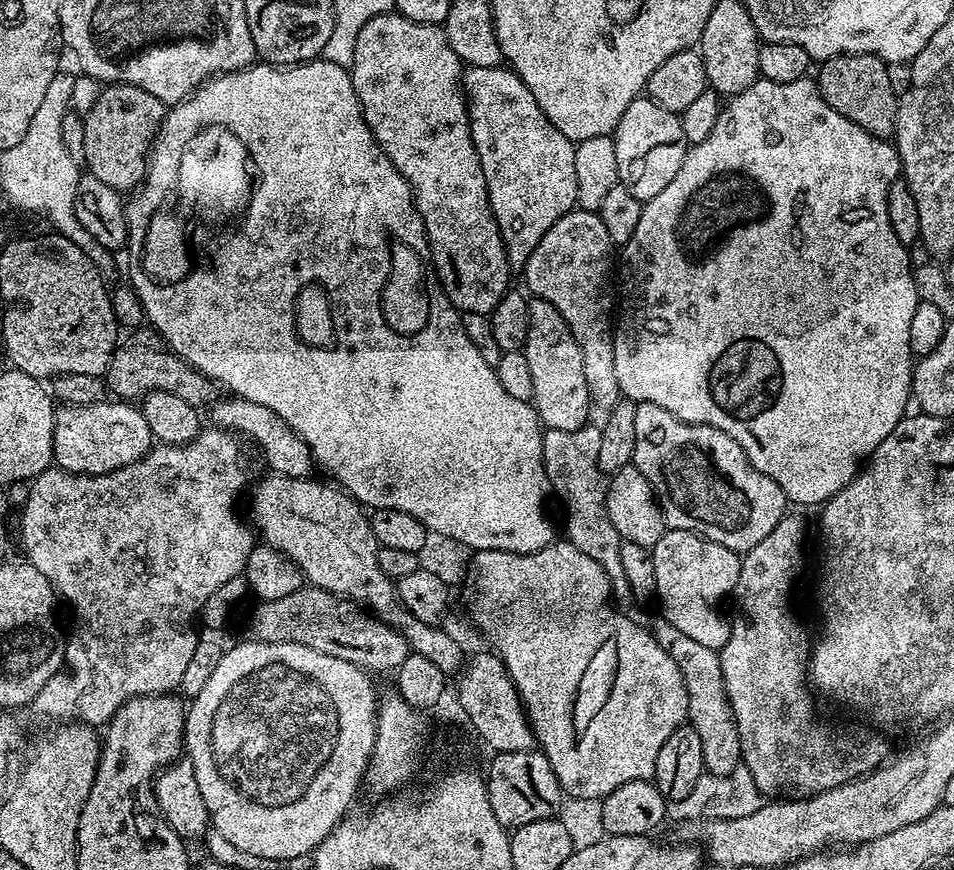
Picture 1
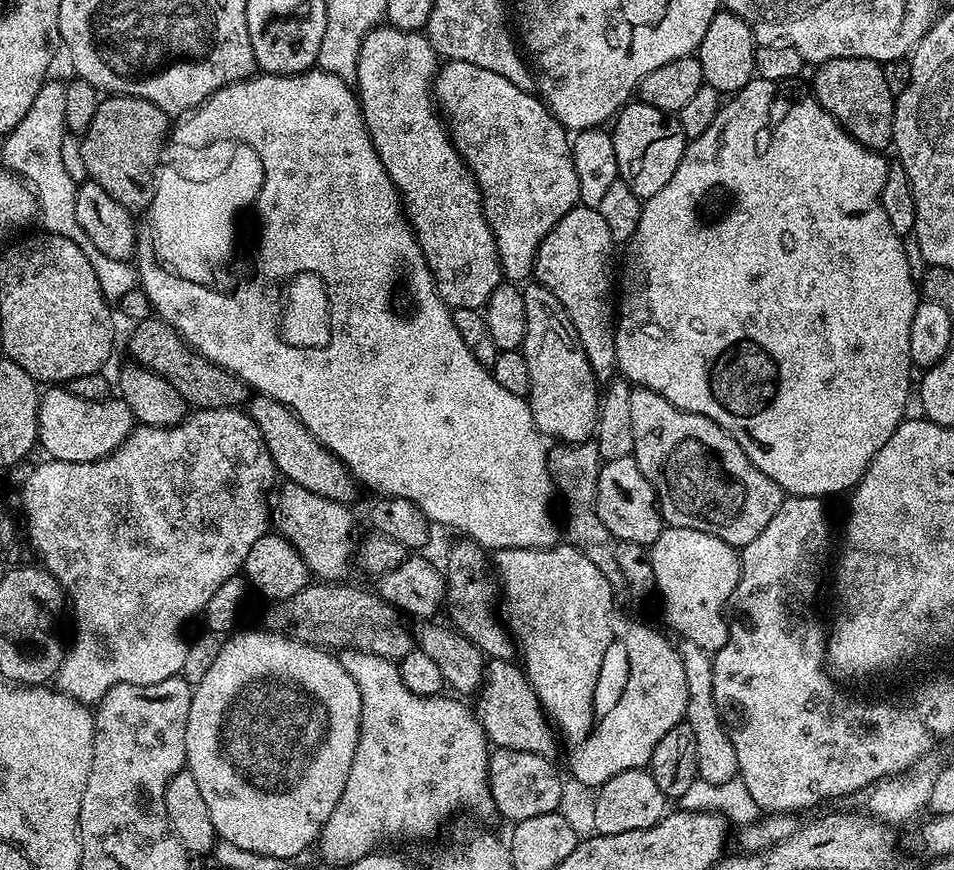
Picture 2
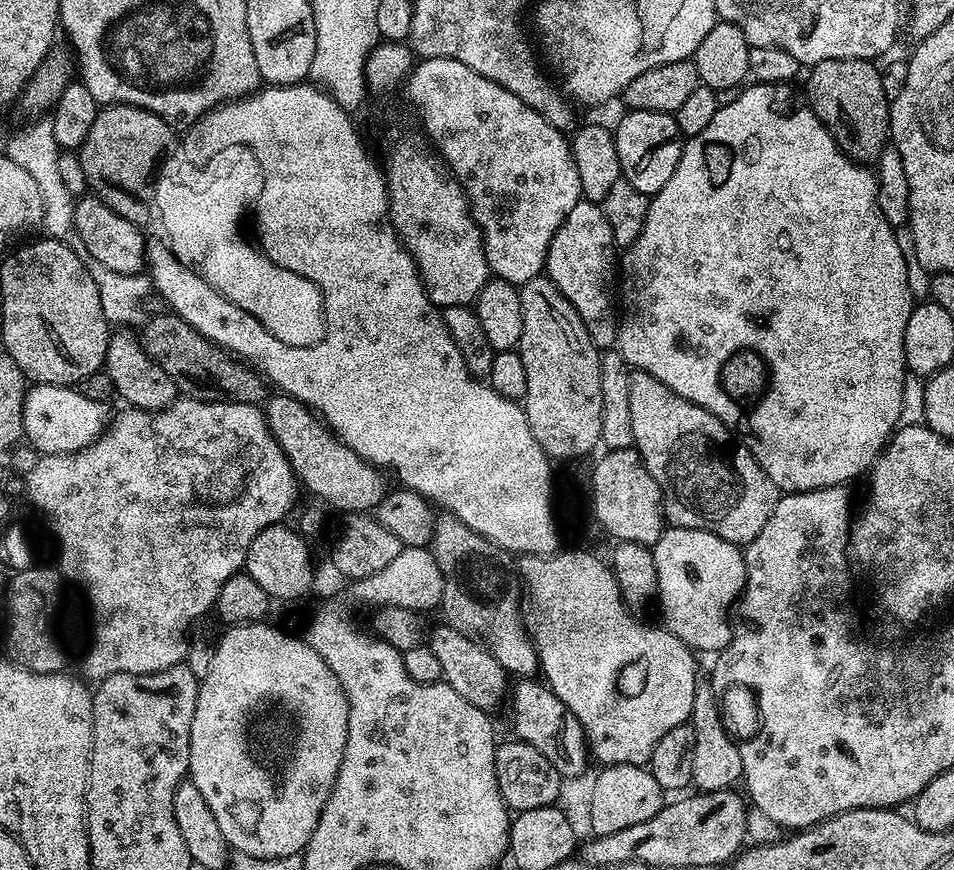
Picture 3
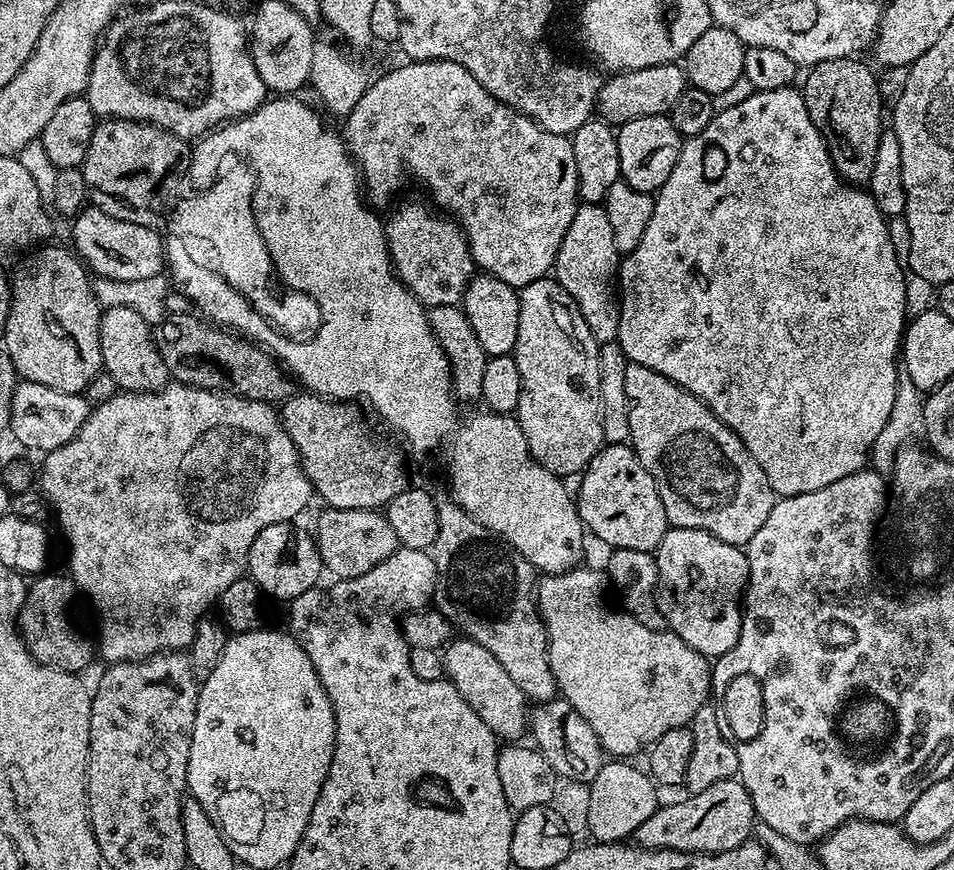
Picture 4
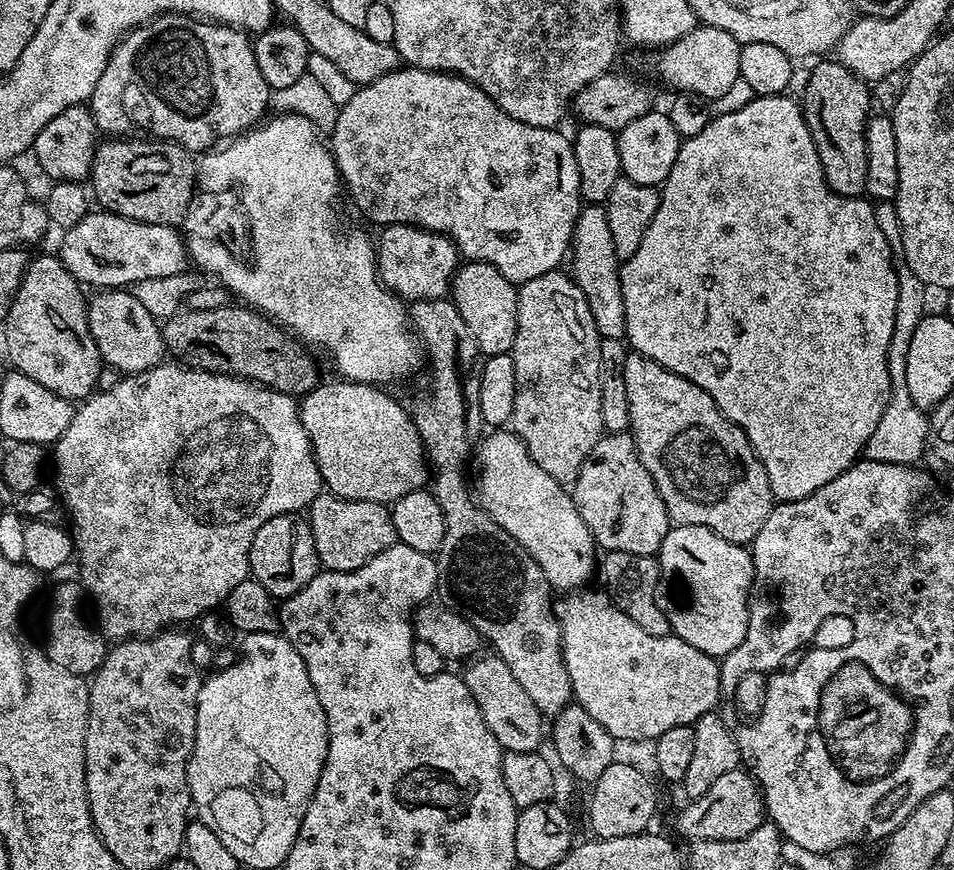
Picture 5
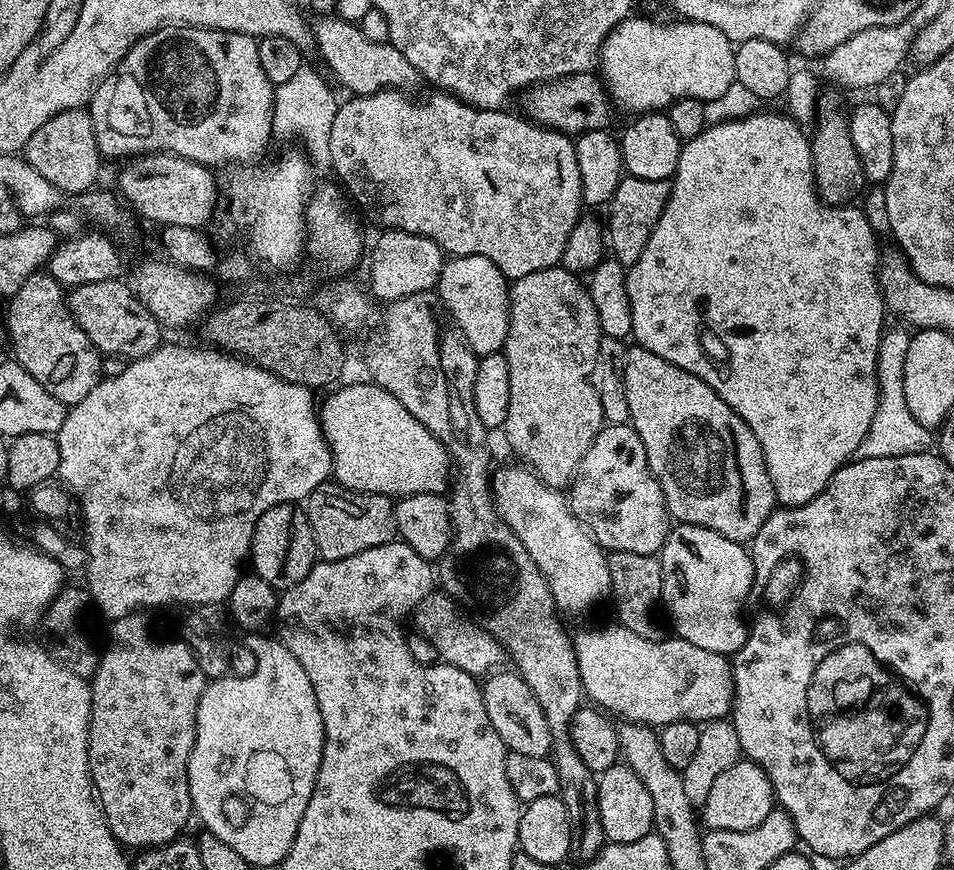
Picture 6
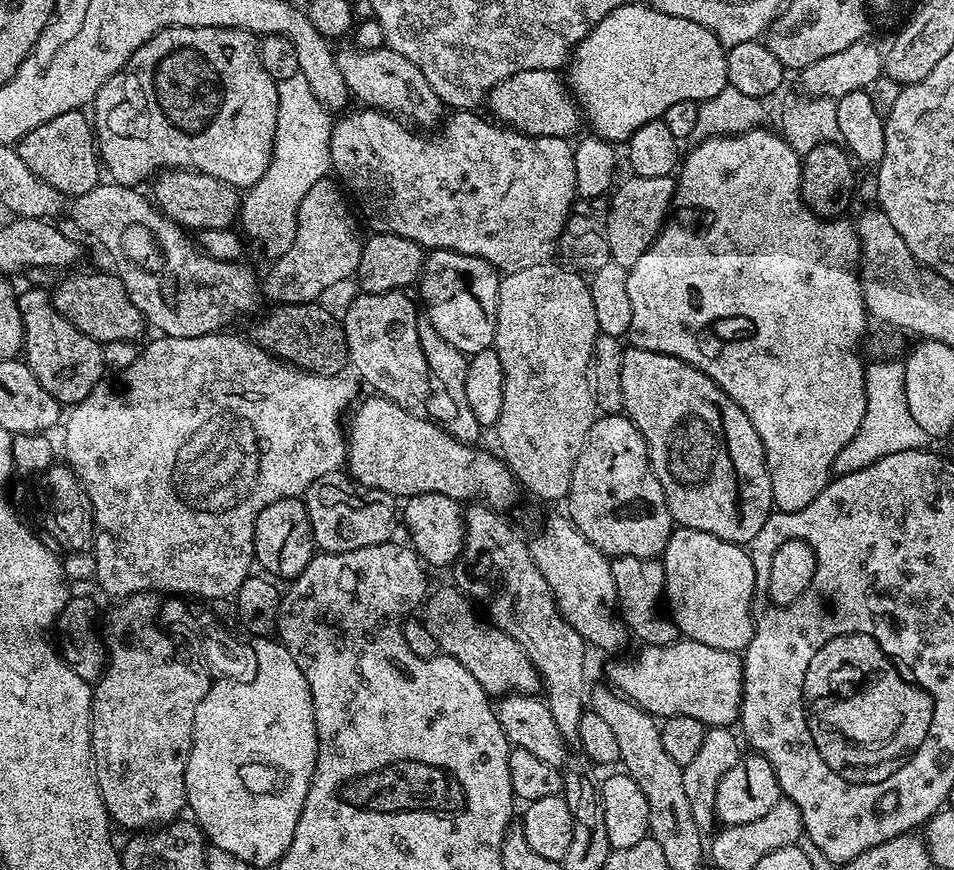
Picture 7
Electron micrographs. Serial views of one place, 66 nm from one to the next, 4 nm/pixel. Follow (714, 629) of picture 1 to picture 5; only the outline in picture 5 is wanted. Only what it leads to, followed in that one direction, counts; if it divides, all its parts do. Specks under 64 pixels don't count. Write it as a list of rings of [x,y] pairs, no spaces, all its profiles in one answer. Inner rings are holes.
[[[706,526],[669,527],[658,553],[660,582],[668,591],[666,611],[673,633],[717,658],[730,655],[746,638],[748,597],[754,578],[752,553],[743,544],[726,542]]]

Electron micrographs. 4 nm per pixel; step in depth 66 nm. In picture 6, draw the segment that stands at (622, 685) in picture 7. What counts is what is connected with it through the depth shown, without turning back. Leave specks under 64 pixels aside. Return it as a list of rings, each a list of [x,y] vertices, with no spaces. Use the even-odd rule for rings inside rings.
[[[612,624],[606,625],[605,628],[588,628],[585,632],[575,633],[574,636],[584,694],[595,707],[613,717],[621,716],[621,721],[649,726],[663,726],[679,720],[722,720],[731,713],[732,666],[729,657],[702,650],[702,646],[694,646],[679,638],[638,638],[634,630]]]

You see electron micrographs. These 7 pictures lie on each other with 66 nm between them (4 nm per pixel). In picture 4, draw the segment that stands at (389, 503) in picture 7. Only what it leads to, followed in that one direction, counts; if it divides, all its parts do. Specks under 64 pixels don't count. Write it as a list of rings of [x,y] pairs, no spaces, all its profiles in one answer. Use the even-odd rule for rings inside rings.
[[[329,508],[316,520],[314,539],[320,551],[320,563],[325,569],[333,572],[336,580],[349,580],[374,570],[378,562],[390,558],[397,550],[396,535],[391,528],[387,515],[374,508]]]

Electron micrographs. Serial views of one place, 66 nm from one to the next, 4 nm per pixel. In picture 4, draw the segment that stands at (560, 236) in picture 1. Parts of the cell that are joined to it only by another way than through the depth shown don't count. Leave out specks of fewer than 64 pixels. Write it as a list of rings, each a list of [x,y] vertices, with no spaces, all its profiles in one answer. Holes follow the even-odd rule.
[[[581,203],[574,218],[558,246],[554,265],[554,279],[574,298],[590,334],[600,344],[610,344],[616,340],[620,325],[620,301],[618,299],[618,269],[621,253],[614,246],[614,233],[610,231],[610,218],[599,204]]]

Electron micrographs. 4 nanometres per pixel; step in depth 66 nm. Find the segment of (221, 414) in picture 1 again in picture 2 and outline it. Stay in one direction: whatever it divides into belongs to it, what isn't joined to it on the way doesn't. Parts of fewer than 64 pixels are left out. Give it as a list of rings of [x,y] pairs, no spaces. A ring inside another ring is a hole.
[[[256,394],[249,399],[246,411],[249,418],[258,426],[270,450],[270,458],[276,463],[277,473],[285,481],[302,486],[314,494],[322,494],[322,498],[330,498],[339,504],[353,503],[358,484],[352,479],[352,473],[345,468],[343,462],[319,444],[314,434],[306,430],[304,423],[290,411],[288,405]]]

